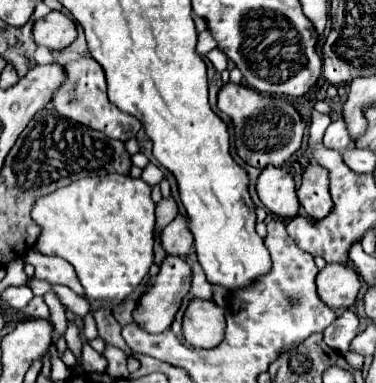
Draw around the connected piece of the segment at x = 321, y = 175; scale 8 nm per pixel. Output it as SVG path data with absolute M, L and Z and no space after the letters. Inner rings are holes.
M310 164L304 170L302 186L298 190L304 214L312 220L322 220L332 210L332 198L328 192L328 172L320 164Z

